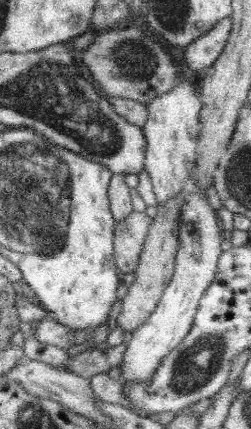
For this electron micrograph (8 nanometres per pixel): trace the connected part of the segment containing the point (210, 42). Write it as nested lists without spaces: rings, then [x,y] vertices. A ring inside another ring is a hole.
[[[228,17],[218,20],[208,31],[205,31],[199,38],[192,40],[182,50],[182,60],[187,65],[188,70],[202,73],[214,60],[225,46],[231,21]]]

